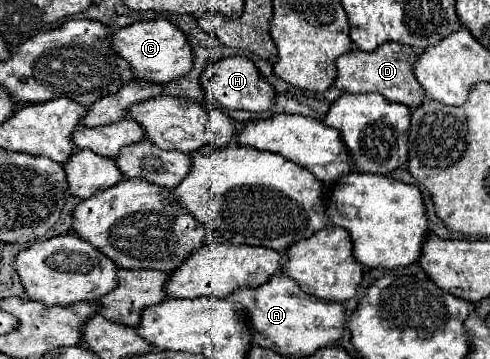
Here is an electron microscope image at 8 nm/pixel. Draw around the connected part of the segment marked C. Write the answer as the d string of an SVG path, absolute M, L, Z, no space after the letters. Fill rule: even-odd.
M146 20L146 22L134 22L130 26L118 28L114 34L108 36L110 46L114 52L118 52L132 68L136 78L144 78L146 82L154 84L168 84L172 80L178 80L180 76L188 74L192 68L192 50L184 38L184 34L168 20Z

